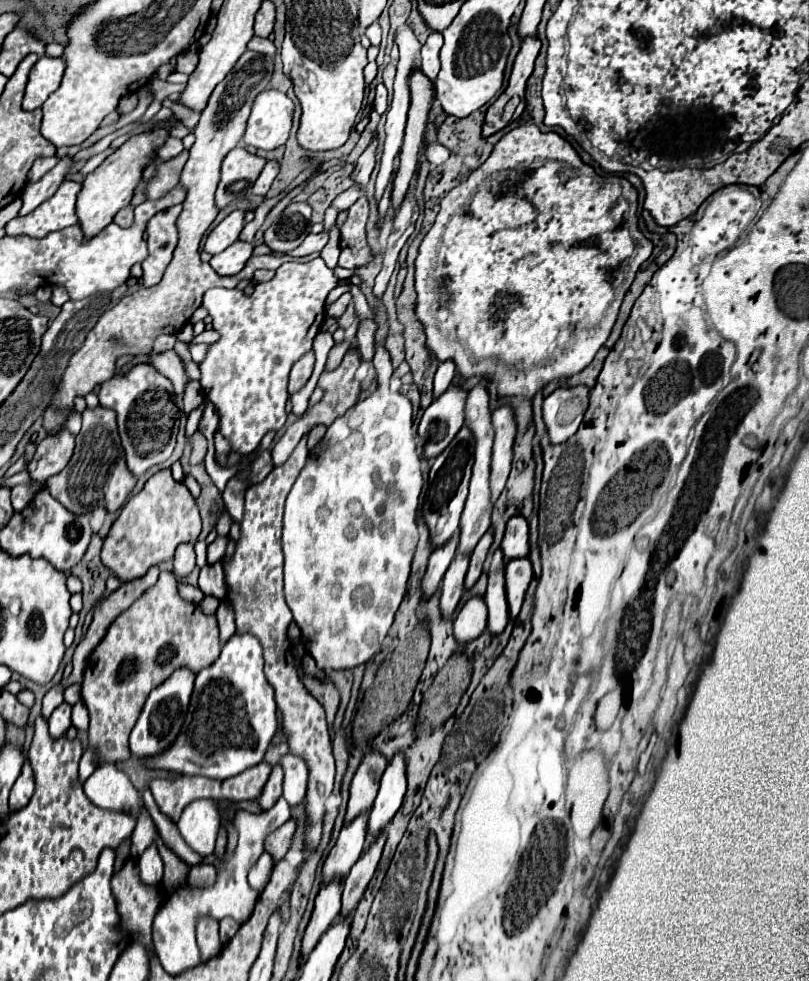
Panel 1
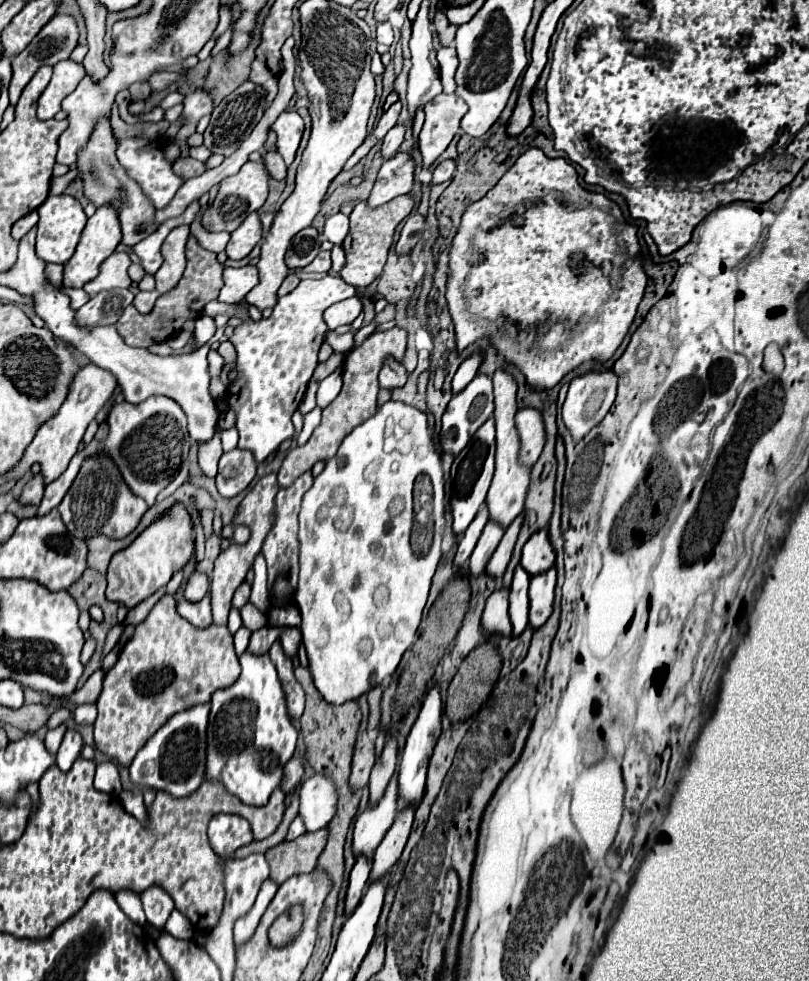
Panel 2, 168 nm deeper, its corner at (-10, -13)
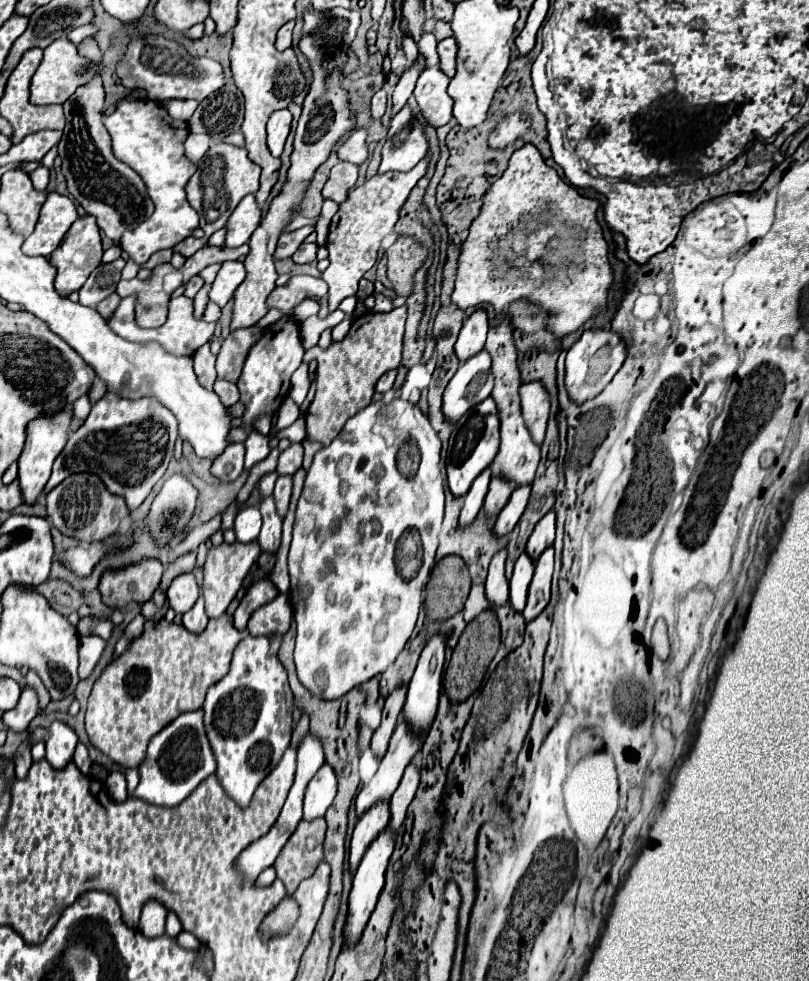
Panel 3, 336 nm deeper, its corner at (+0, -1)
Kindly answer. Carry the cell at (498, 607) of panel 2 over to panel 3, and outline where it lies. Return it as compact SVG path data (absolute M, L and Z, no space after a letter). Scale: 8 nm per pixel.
M506 549L494 555L486 577L486 599L496 607L508 603L508 579L504 575L504 561L506 561Z

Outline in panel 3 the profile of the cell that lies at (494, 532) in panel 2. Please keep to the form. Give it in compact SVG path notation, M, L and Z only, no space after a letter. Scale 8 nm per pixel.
M492 479L488 495L484 499L482 515L488 515L488 519L498 517L502 507L508 503L508 497L510 497L512 491L514 491L514 483L508 483L508 481L502 481L502 479Z

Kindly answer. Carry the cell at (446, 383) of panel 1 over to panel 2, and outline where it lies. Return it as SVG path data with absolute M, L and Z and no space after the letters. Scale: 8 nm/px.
M472 353L468 359L464 359L462 365L458 367L456 375L454 375L452 391L454 391L454 393L460 393L460 391L476 377L480 365L482 365L482 355L480 355L480 353Z

